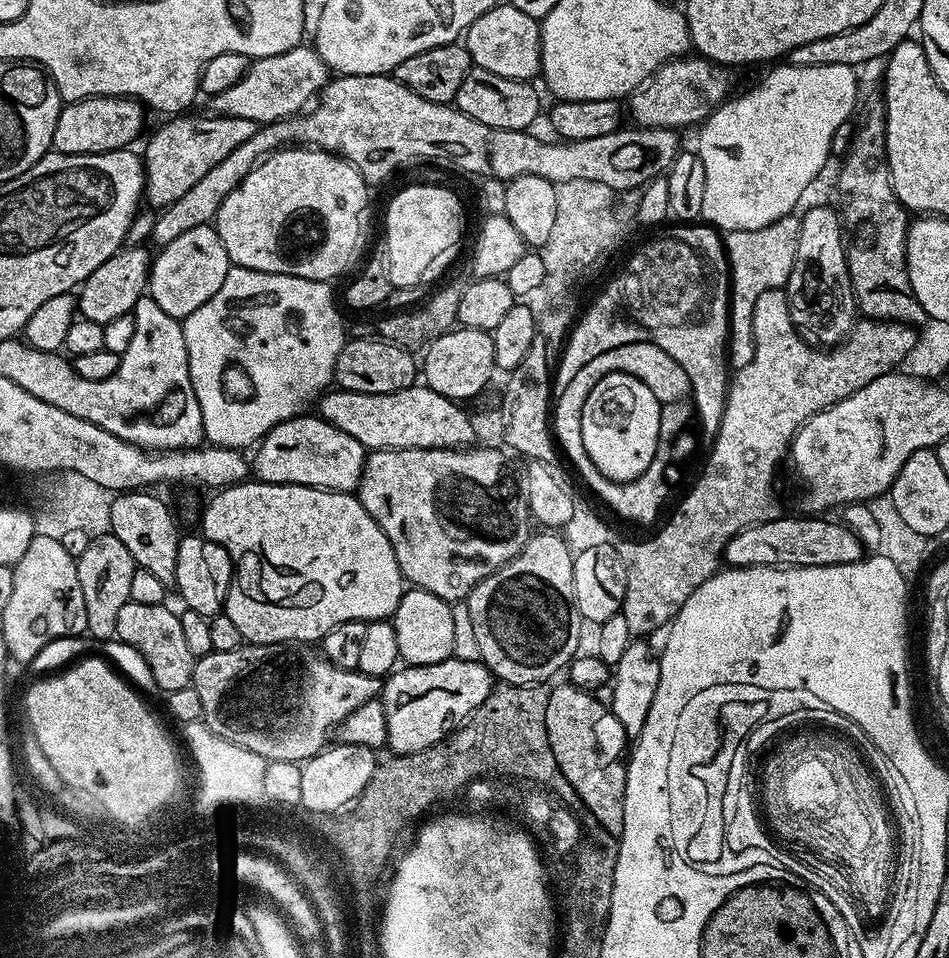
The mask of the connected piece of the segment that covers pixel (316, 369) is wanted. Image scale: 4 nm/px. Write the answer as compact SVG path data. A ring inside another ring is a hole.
M232 266L226 282L218 286L218 294L184 317L188 369L202 410L204 440L209 445L251 449L275 424L301 415L307 409L304 407L333 383L338 354L346 342L346 324L340 321L332 287L323 280Z

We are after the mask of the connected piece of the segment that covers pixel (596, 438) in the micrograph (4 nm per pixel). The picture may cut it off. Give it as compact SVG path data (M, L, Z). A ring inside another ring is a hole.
M605 372L602 378L597 379L596 387L590 390L586 405L580 411L578 419L582 422L583 445L586 453L594 463L600 464L604 472L609 472L610 478L624 483L627 480L638 478L651 464L661 447L662 433L659 430L659 416L662 405L658 398L651 393L638 378L626 373Z

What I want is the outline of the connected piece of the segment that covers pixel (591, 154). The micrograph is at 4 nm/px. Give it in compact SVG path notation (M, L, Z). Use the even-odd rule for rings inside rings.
M388 74L382 76L337 75L325 84L311 110L303 114L287 116L284 120L273 124L257 127L254 138L246 138L246 142L242 142L238 150L230 150L230 154L226 154L226 158L222 158L222 162L218 162L218 166L214 166L214 170L209 170L195 186L190 186L190 190L186 190L186 194L182 194L178 202L161 209L150 240L152 244L156 243L156 246L163 246L174 242L178 234L186 234L186 230L194 230L194 226L212 224L222 202L226 202L226 198L242 183L246 174L250 174L250 170L257 168L272 153L289 146L321 148L324 152L333 152L335 156L343 156L364 175L365 181L368 182L386 179L399 164L404 164L407 160L433 160L434 163L445 164L448 168L461 168L464 172L473 172L478 176L477 178L492 177L507 182L519 176L534 174L538 178L546 178L554 185L575 180L602 182L602 186L610 186L615 192L631 188L643 189L652 180L663 177L682 151L681 133L675 128L621 126L610 134L601 134L599 138L555 142L556 144L551 144L548 140L539 140L538 137L531 136L532 134L528 130L515 132L482 126L482 122L474 122L474 118L462 114L452 104L426 102L426 98L414 94L414 90L402 86L402 82L398 82Z

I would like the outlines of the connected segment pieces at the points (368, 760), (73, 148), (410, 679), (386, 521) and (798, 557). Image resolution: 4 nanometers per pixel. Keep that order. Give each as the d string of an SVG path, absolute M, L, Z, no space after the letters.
M339 743L325 748L316 756L305 761L301 767L301 807L328 814L343 811L363 792L363 788L368 784L377 763L378 758L375 751L368 747Z
M90 96L87 100L65 103L54 126L52 148L71 156L89 156L135 145L144 128L144 112L145 105L127 96Z
M450 659L433 664L413 664L400 666L383 681L382 691L378 697L386 710L387 747L395 755L414 754L418 750L426 750L434 746L446 736L451 736L472 713L486 702L494 687L492 671L480 660Z
M461 446L458 448L377 448L367 453L364 462L364 473L360 479L358 499L360 505L374 518L374 522L386 534L390 546L394 550L394 558L398 558L400 572L409 585L426 590L430 594L438 594L438 598L449 602L463 601L472 587L482 582L491 572L496 572L506 562L510 562L526 546L530 535L530 513L523 495L516 493L516 484L508 477L504 469L504 456L496 448L476 448L477 446Z
M822 516L778 519L758 523L740 531L724 549L724 560L729 567L800 567L855 564L864 556L864 547L844 523L830 522Z

